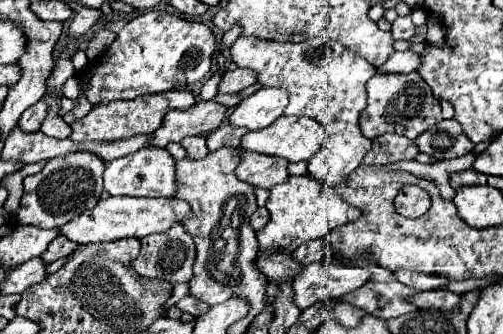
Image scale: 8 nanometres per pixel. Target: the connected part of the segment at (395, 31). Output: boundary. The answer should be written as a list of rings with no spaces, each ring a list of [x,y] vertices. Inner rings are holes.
[[[398,16],[392,22],[392,36],[396,40],[410,40],[414,34],[416,34],[416,26],[410,20],[410,16]]]

